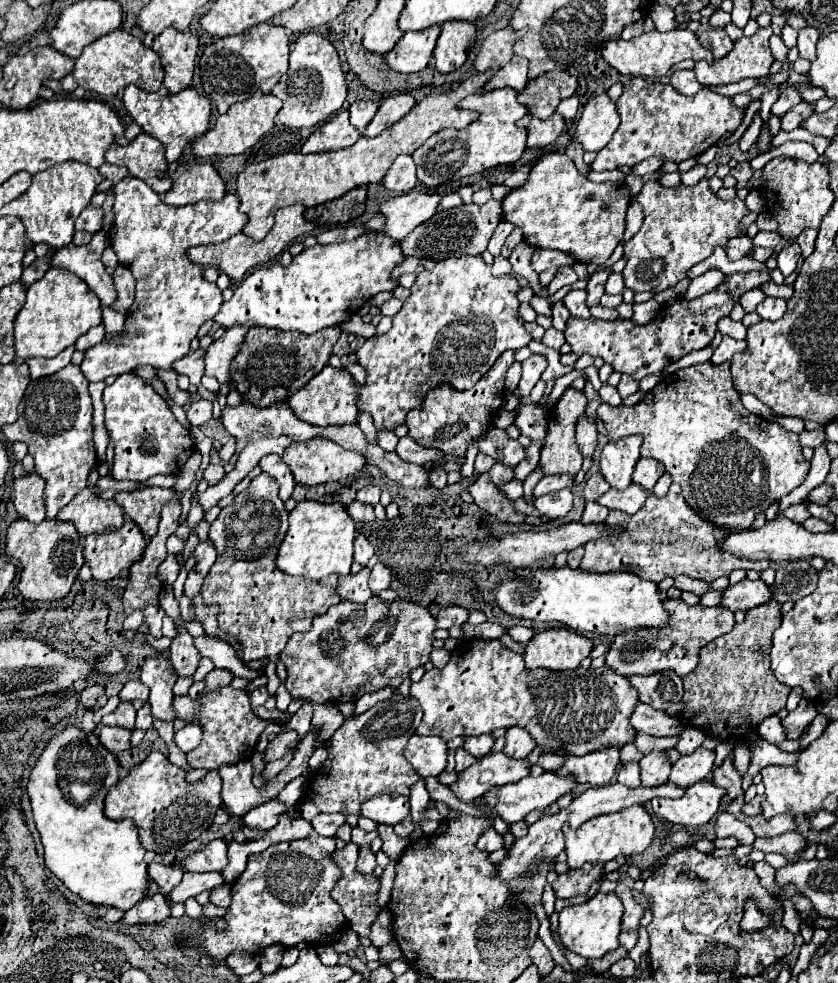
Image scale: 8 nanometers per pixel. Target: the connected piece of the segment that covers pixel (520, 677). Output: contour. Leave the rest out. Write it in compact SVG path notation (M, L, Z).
M468 640L468 642L462 642L454 648L452 656L450 656L450 662L444 666L444 668L432 668L430 672L426 672L422 676L420 682L414 682L410 686L410 696L414 696L424 712L424 718L420 722L420 726L416 728L416 734L434 734L434 736L440 736L444 738L446 742L452 740L454 736L480 736L480 734L490 734L498 728L510 728L510 726L520 726L520 728L526 728L528 734L534 738L534 742L542 748L542 752L554 752L554 754L562 754L562 756L584 756L584 754L590 754L590 752L596 752L600 748L612 748L612 746L624 746L624 744L632 744L634 742L634 728L630 726L630 712L634 710L634 704L638 700L638 694L630 688L630 682L628 678L624 676L618 676L616 672L612 672L608 666L602 666L598 670L594 668L576 668L576 670L564 670L564 672L554 672L554 670L528 670L524 666L524 656L518 654L518 652L512 652L506 644L502 644L500 640Z

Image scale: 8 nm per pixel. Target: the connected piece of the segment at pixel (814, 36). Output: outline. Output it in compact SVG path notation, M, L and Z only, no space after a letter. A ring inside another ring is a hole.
M804 28L798 34L798 50L800 50L800 58L804 60L814 60L816 58L816 42L818 42L818 30L816 28Z

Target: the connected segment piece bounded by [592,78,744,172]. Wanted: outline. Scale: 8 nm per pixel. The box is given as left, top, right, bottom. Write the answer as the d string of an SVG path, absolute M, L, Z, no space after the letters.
M630 78L624 82L624 92L616 100L616 108L622 122L612 140L596 154L592 170L602 172L620 166L634 166L650 156L664 158L666 162L694 158L718 144L722 136L736 132L744 118L742 108L736 108L730 98L716 94L708 86L694 96L684 96L670 84L648 82L644 78Z

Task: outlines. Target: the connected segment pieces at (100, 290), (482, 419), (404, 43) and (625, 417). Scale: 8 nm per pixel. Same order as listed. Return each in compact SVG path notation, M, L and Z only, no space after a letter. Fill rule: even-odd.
M100 230L94 234L92 242L86 246L68 244L66 248L56 250L50 256L50 266L64 268L64 270L70 270L76 276L80 276L90 286L90 290L100 298L100 302L110 306L116 298L116 292L112 286L112 276L106 274L104 264L100 260L100 256L108 244L110 244L108 232Z
M514 350L504 352L496 364L478 380L478 384L470 390L456 390L448 382L438 384L428 390L428 394L422 400L422 408L414 408L406 416L408 434L426 448L440 448L444 454L452 456L464 456L466 448L472 438L478 438L484 434L498 414L502 402L504 402L504 380L508 368L514 364Z
M430 28L430 32L406 32L390 54L386 54L388 66L402 74L424 70L432 58L438 36L440 28Z
M704 362L678 370L666 376L636 406L612 408L610 404L602 402L598 406L598 416L604 422L610 440L640 434L644 438L642 456L660 460L674 482L682 486L686 504L698 516L718 528L746 528L746 524L754 522L754 516L760 510L766 510L776 498L782 498L800 486L810 470L810 462L802 456L802 446L796 434L774 422L766 422L744 408L740 394L732 386L730 362Z

